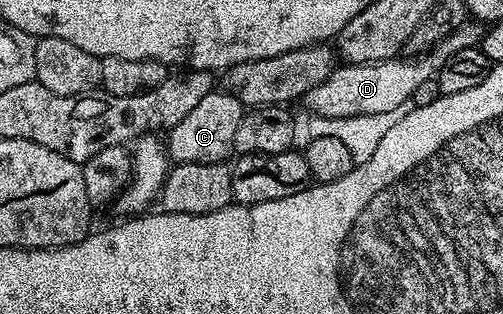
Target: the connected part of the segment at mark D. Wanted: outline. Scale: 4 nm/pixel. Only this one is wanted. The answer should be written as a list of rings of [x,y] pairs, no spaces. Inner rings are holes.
[[[479,21],[463,23],[447,32],[434,48],[418,57],[396,57],[386,59],[383,63],[353,63],[336,66],[334,71],[317,85],[317,89],[309,89],[305,96],[305,104],[321,119],[358,119],[368,115],[390,116],[390,111],[398,112],[406,99],[410,100],[415,92],[424,86],[423,83],[432,78],[439,67],[458,51],[478,48],[483,40],[484,24]]]

